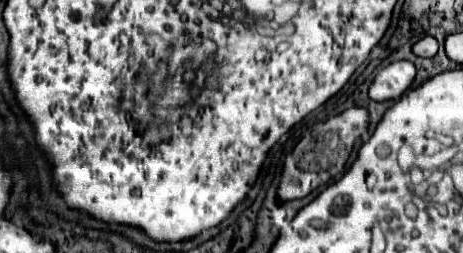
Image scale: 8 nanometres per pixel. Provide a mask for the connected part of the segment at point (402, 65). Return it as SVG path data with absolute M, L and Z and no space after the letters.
M408 60L392 62L388 68L384 68L376 74L376 78L372 80L372 84L368 88L368 96L378 102L390 100L390 98L400 98L412 84L414 76L416 76L416 68L412 62L408 62Z

